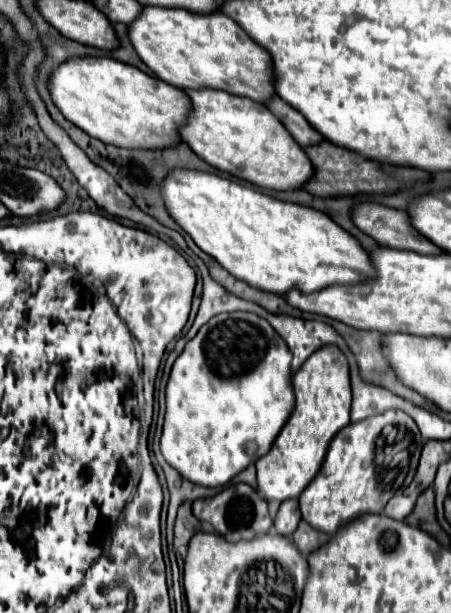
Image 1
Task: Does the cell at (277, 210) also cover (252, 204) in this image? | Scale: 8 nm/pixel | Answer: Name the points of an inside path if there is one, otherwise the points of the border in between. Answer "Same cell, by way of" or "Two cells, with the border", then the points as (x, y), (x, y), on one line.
Same cell, by way of (255, 201)

